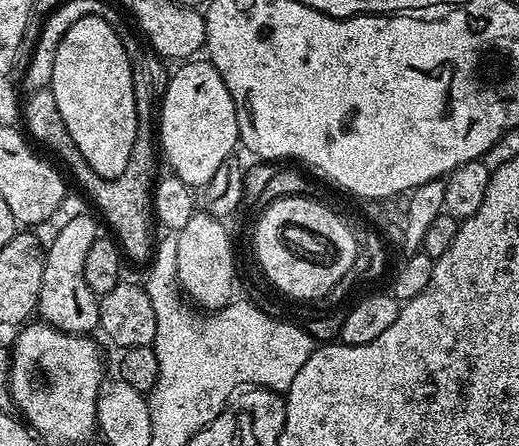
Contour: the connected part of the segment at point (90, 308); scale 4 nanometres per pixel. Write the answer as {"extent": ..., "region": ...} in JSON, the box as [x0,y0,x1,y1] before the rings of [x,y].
{"extent":[36,213,101,335],"region":[[[86,213],[68,220],[56,228],[57,236],[53,244],[48,244],[43,265],[43,285],[39,289],[39,301],[36,314],[46,323],[61,331],[70,331],[73,335],[89,335],[99,327],[99,309],[101,300],[87,285],[85,280],[85,261],[87,249],[99,237],[98,220]]]}

